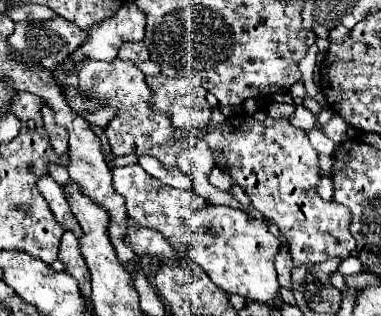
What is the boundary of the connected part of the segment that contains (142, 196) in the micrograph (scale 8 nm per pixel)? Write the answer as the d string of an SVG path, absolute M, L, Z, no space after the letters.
M127 165L127 167L117 167L111 169L113 173L113 189L125 197L127 213L129 217L139 225L139 227L149 227L159 231L169 245L173 247L175 255L171 259L163 259L163 263L177 265L179 261L187 261L189 257L189 245L191 245L191 229L189 229L189 217L191 213L207 207L207 201L199 197L193 189L181 191L173 189L169 185L159 183L155 177L151 177L141 165Z

